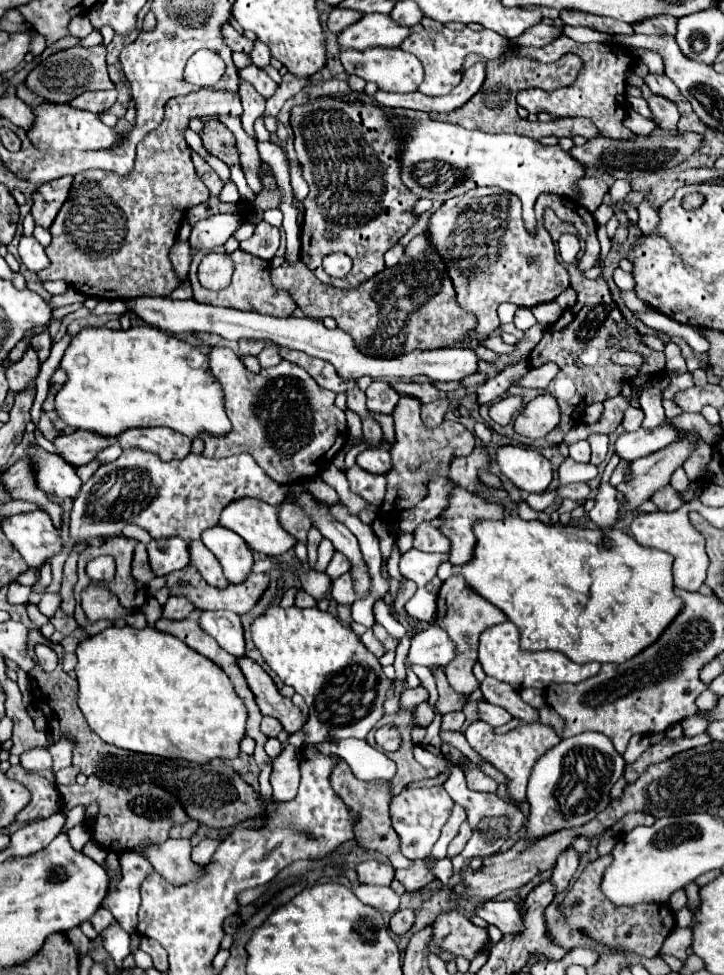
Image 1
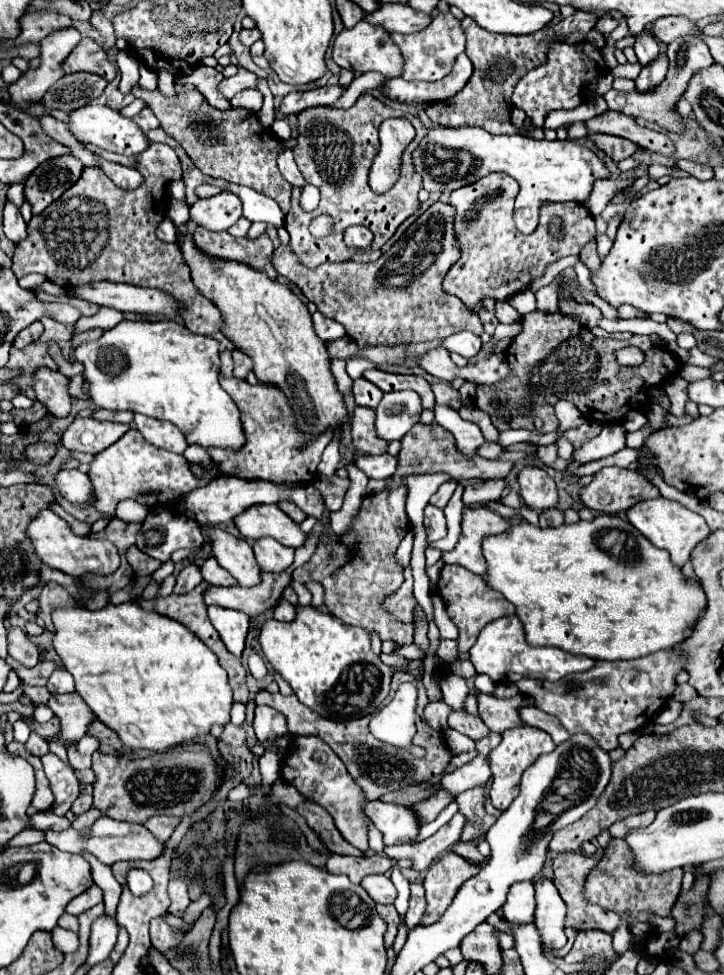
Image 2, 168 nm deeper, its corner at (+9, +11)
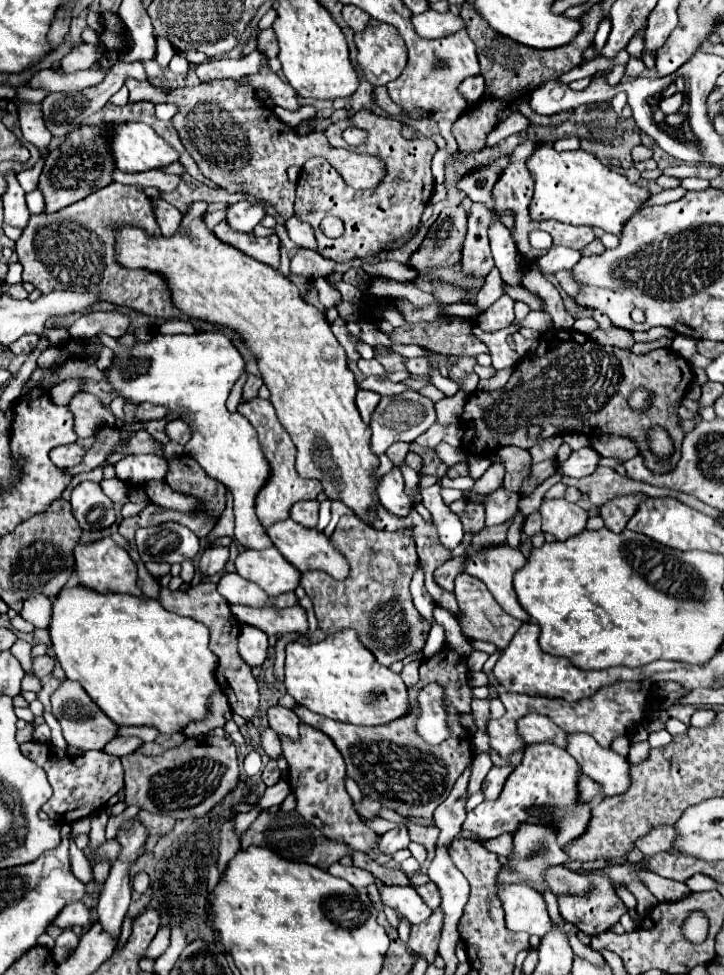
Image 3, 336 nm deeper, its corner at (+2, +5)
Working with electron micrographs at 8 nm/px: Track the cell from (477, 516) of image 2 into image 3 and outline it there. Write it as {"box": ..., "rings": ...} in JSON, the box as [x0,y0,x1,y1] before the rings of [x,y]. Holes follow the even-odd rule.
{"box":[464,543,528,621],"rings":[[[504,543],[504,545],[490,545],[490,547],[484,547],[484,549],[476,549],[476,547],[468,545],[466,547],[466,555],[468,557],[464,561],[464,573],[480,579],[490,589],[494,599],[502,605],[502,609],[506,609],[506,613],[510,613],[512,617],[518,617],[520,621],[528,621],[528,615],[520,607],[520,603],[516,599],[516,593],[514,593],[514,587],[512,587],[514,569],[520,569],[526,563],[526,557],[522,555],[522,551],[518,547],[510,547],[508,543]]]}

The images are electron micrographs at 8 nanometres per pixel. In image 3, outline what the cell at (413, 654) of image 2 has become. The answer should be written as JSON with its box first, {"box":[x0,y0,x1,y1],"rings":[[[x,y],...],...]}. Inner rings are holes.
{"box":[422,623,444,659],"rings":[[[434,623],[432,629],[430,629],[430,635],[428,635],[428,641],[426,641],[424,649],[422,649],[424,659],[430,659],[430,657],[436,655],[442,647],[444,647],[444,629],[442,629],[438,623]]]}

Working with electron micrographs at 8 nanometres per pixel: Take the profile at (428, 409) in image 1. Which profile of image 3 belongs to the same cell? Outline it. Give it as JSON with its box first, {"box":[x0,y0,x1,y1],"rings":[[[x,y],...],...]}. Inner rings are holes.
{"box":[370,391,436,455],"rings":[[[406,391],[406,393],[394,395],[394,397],[382,397],[382,401],[378,403],[376,411],[372,413],[372,421],[370,421],[372,453],[382,455],[392,443],[398,443],[398,441],[412,443],[418,435],[422,435],[426,429],[430,429],[434,425],[434,421],[436,421],[434,403],[416,391]]]}

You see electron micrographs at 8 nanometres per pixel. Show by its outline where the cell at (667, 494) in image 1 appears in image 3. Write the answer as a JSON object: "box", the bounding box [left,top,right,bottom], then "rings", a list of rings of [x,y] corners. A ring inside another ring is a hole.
{"box":[600,493,648,531],"rings":[[[644,493],[614,497],[600,507],[600,517],[604,519],[608,529],[622,531],[626,527],[626,523],[630,521],[630,517],[634,515],[634,511],[638,509],[638,505],[646,499],[648,499],[648,495],[644,495]]]}

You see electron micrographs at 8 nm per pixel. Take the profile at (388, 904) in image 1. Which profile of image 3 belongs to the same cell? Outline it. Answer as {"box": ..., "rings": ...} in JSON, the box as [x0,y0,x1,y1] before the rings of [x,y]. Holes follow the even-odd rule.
{"box":[380,885,430,923],"rings":[[[380,885],[380,897],[382,903],[404,915],[410,923],[422,923],[426,917],[430,917],[430,909],[424,905],[416,889],[410,885]]]}

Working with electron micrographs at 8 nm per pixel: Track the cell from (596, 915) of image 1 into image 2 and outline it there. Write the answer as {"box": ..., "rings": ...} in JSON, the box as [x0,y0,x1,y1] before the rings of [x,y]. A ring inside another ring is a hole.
{"box":[585,839,683,921],"rings":[[[613,839],[611,845],[605,849],[599,865],[589,873],[585,881],[585,897],[595,905],[615,911],[625,921],[629,919],[629,915],[639,917],[641,921],[649,921],[649,913],[661,917],[669,915],[675,899],[679,897],[681,879],[683,879],[683,869],[675,869],[669,873],[665,871],[663,875],[649,875],[649,877],[635,875],[635,871],[627,867],[627,843],[623,839]]]}

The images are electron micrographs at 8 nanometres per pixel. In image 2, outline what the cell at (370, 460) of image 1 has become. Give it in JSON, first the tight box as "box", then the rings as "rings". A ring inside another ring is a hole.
{"box":[355,455,397,479],"rings":[[[367,455],[359,457],[355,465],[369,477],[369,479],[389,479],[395,475],[397,469],[397,459],[391,455]]]}

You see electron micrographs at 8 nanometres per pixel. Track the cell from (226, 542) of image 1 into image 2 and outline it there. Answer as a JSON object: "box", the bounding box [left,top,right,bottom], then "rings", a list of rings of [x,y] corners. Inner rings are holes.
{"box":[209,527,261,587],"rings":[[[219,527],[209,529],[209,535],[213,545],[213,555],[219,561],[219,565],[225,567],[239,581],[241,587],[259,585],[261,567],[255,561],[251,545],[245,539],[235,537]]]}

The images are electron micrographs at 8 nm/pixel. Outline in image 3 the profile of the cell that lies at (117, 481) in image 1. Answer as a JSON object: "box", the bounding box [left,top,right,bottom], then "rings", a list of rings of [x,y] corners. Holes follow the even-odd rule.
{"box":[114,455,168,487],"rings":[[[126,455],[114,465],[116,477],[132,487],[144,487],[148,481],[166,481],[168,461],[160,455]]]}

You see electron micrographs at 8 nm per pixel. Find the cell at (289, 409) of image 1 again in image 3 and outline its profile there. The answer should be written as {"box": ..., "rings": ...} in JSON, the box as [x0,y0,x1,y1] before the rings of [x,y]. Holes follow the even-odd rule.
{"box":[238,397,322,527],"rings":[[[254,397],[254,399],[248,399],[248,401],[242,401],[238,405],[238,413],[242,413],[252,425],[254,429],[258,431],[258,439],[260,439],[260,447],[262,447],[262,453],[270,465],[270,477],[266,479],[266,483],[262,485],[262,489],[258,491],[256,495],[256,515],[260,519],[260,523],[264,527],[272,525],[274,521],[280,521],[280,519],[288,519],[288,513],[290,513],[290,507],[296,503],[296,501],[302,501],[302,499],[316,499],[318,493],[322,491],[322,483],[318,479],[304,479],[298,475],[296,467],[294,467],[294,445],[292,445],[292,439],[290,435],[286,433],[286,429],[280,425],[280,421],[276,419],[274,415],[274,407],[270,401],[266,399],[260,399],[260,397]]]}

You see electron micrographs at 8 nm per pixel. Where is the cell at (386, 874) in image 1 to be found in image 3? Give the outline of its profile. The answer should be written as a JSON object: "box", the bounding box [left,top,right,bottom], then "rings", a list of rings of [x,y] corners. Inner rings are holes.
{"box":[328,863,378,889],"rings":[[[334,863],[334,865],[330,865],[328,873],[332,873],[334,877],[340,877],[340,879],[346,879],[346,881],[348,881],[350,885],[354,885],[356,889],[366,889],[368,885],[378,883],[378,879],[376,879],[370,871],[360,869],[360,867],[354,867],[354,865],[346,867],[346,865]]]}

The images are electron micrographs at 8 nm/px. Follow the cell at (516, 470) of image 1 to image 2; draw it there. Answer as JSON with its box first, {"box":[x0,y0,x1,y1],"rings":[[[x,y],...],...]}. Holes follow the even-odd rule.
{"box":[519,467,559,511],"rings":[[[525,467],[519,475],[521,485],[521,497],[527,507],[535,511],[547,511],[557,507],[559,495],[555,481],[545,473],[545,469],[539,467]]]}

